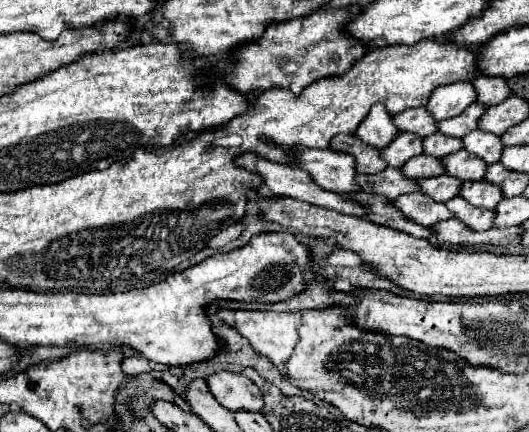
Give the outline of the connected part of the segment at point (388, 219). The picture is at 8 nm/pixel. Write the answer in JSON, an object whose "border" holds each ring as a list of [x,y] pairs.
{"border":[[[355,193],[355,195],[349,195],[361,203],[365,203],[371,213],[365,217],[377,225],[385,225],[385,227],[391,227],[391,229],[397,229],[397,231],[405,231],[413,237],[421,237],[421,239],[431,239],[433,237],[433,229],[431,227],[423,227],[411,219],[407,219],[395,205],[391,199],[387,197],[377,197],[375,193]]]}

